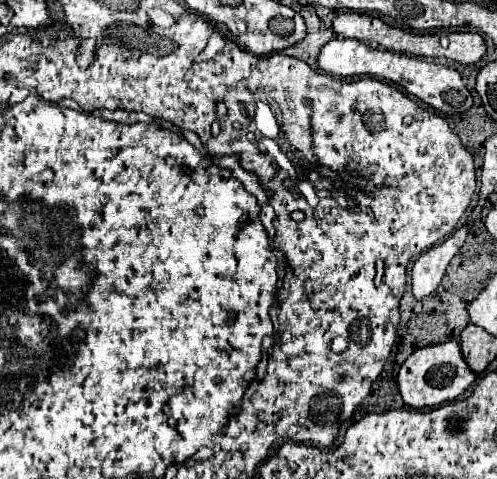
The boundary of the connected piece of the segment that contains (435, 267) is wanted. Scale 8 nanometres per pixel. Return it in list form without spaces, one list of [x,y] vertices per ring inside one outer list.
[[[468,225],[456,229],[456,233],[452,233],[444,243],[424,251],[414,261],[414,267],[412,267],[412,293],[414,293],[416,299],[424,299],[426,295],[430,295],[440,285],[450,259],[458,253],[458,249],[462,247],[468,233]]]

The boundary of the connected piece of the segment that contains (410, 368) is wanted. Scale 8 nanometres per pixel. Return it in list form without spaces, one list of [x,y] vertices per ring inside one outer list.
[[[446,341],[440,345],[428,345],[428,347],[414,351],[400,367],[398,389],[400,389],[400,395],[408,407],[428,409],[428,407],[442,405],[446,401],[456,399],[472,385],[474,379],[476,379],[476,375],[466,365],[462,351],[460,351],[460,343]]]

